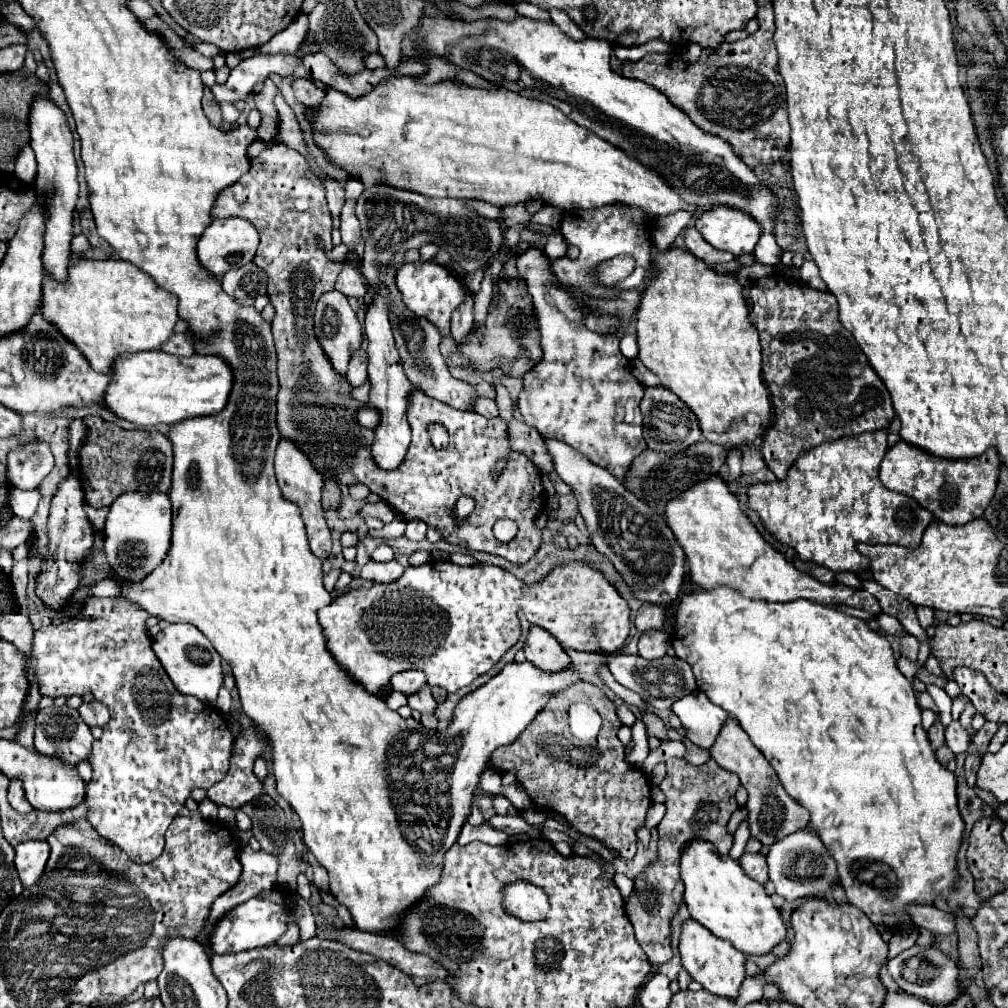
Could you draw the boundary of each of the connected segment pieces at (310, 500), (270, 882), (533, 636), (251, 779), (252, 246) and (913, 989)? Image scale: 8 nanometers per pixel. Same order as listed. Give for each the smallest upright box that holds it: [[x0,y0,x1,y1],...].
[[275,438,333,562],[199,846,277,958],[523,626,571,672],[207,728,265,809],[197,218,259,276],[887,948,959,1004]]

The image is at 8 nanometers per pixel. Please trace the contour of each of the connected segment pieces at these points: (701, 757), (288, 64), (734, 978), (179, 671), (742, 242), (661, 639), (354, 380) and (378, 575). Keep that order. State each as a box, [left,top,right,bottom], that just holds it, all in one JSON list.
[[685,740,709,766],[211,54,295,102],[679,918,745,998],[153,624,223,704],[695,206,761,256],[639,630,671,660],[347,348,367,386],[361,560,405,582]]

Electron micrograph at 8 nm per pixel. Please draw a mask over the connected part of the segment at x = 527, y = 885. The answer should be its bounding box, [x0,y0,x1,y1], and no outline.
[501,880,549,922]

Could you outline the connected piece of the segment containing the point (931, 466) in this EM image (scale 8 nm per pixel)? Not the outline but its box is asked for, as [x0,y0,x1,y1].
[879,440,1001,524]

